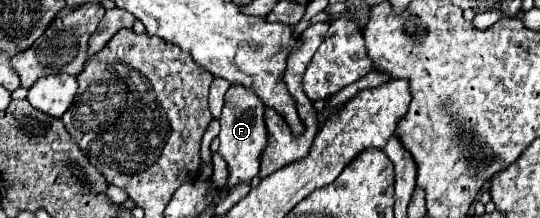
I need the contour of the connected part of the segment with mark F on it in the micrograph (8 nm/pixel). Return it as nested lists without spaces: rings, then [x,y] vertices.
[[[231,84],[231,88],[225,92],[225,106],[221,114],[221,148],[219,154],[225,158],[229,164],[229,182],[225,188],[219,190],[219,200],[225,198],[227,188],[231,184],[239,182],[251,182],[251,178],[259,172],[259,162],[261,162],[261,150],[265,148],[265,122],[263,122],[263,112],[265,104],[261,98],[247,86],[241,84]]]

